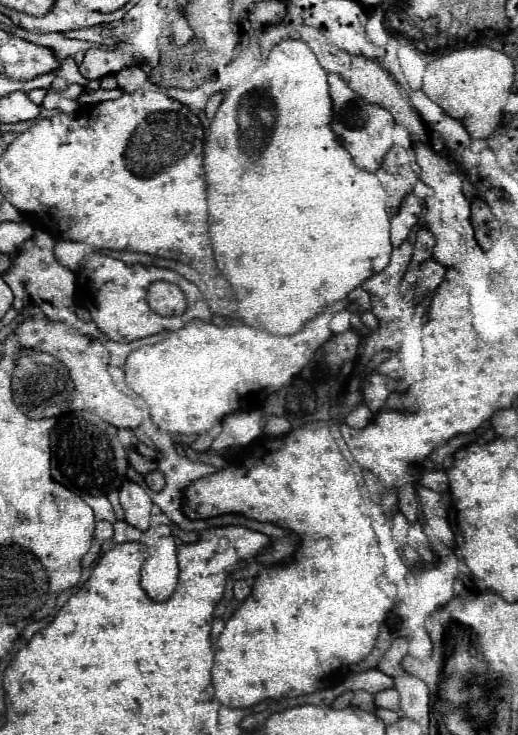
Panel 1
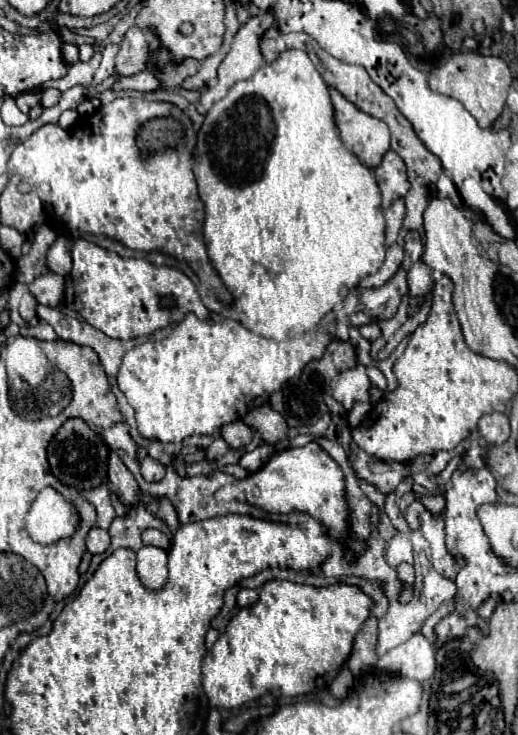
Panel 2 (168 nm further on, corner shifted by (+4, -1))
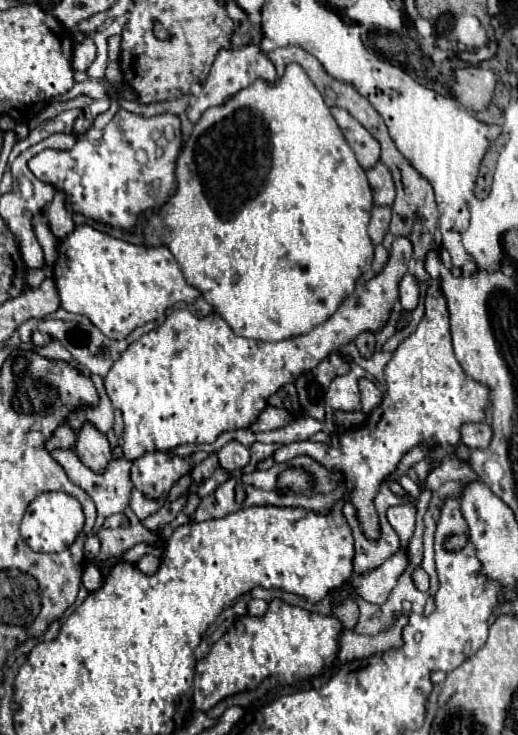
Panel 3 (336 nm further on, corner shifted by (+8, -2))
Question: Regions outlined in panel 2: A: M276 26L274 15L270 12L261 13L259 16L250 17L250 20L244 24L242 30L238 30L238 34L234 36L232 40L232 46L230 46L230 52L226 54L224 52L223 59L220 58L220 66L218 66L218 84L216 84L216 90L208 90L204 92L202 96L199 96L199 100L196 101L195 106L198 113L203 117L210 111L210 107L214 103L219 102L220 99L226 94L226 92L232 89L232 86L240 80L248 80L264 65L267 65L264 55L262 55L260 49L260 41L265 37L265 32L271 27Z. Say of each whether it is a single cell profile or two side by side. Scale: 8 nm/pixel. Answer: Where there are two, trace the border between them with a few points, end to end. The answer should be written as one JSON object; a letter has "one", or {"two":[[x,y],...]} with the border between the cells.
{"A":"one"}

